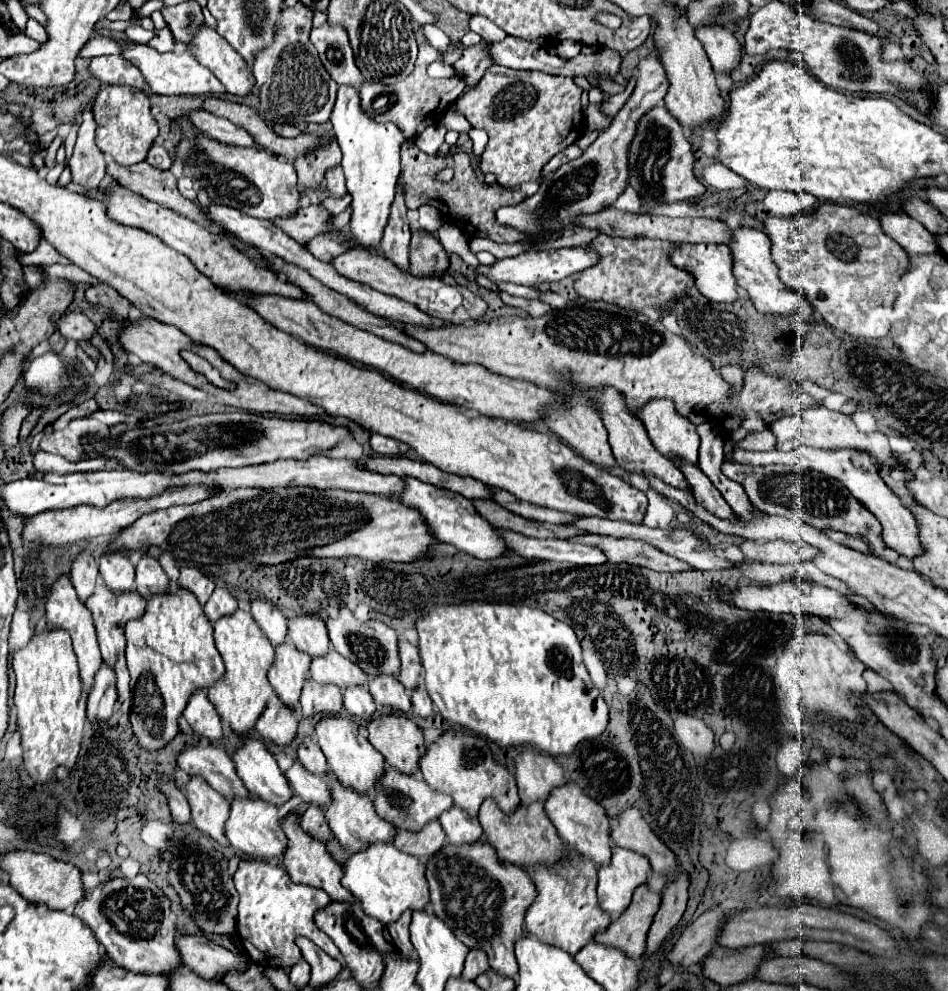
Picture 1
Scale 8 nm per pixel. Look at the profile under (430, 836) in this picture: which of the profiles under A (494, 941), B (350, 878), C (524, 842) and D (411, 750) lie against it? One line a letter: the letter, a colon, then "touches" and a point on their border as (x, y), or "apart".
A: touches (436, 851)
B: touches (405, 852)
C: apart
D: apart

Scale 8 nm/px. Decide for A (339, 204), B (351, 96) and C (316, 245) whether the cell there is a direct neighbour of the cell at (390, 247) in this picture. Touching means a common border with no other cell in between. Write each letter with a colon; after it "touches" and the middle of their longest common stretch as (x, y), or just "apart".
A: apart
B: touches (389, 214)
C: apart

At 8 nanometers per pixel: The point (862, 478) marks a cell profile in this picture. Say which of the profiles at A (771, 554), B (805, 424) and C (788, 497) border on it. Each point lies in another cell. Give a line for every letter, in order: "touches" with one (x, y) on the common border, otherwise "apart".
A: apart
B: touches (827, 449)
C: touches (867, 509)

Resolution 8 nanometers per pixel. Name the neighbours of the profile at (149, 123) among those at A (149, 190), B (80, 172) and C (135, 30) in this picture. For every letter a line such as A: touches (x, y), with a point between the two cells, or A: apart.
A: touches (128, 165)
B: touches (96, 129)
C: apart

